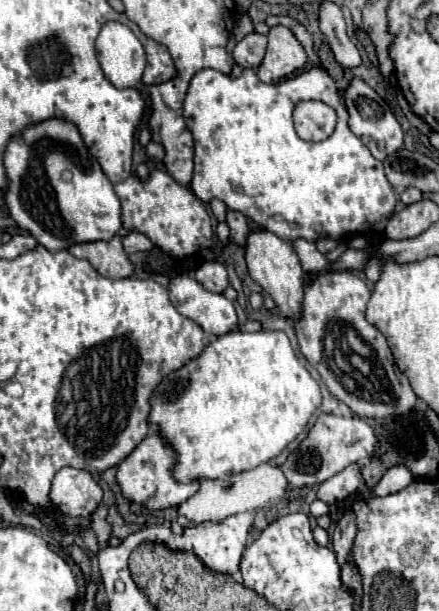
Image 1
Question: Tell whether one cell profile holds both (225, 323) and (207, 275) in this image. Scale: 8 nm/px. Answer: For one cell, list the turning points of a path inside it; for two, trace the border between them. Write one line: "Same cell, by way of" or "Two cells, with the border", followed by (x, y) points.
Two cells, with the border (192, 275), (194, 279), (197, 280), (197, 282), (200, 282), (207, 290), (210, 290), (214, 293), (223, 293)

